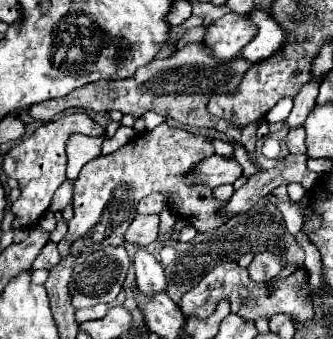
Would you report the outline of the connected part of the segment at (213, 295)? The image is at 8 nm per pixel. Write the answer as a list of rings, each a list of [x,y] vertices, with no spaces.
[[[227,261],[227,263],[217,265],[213,271],[209,271],[201,279],[201,283],[197,287],[187,291],[179,301],[179,309],[185,317],[207,319],[215,311],[215,305],[221,299],[227,299],[231,305],[231,313],[239,315],[245,321],[257,321],[261,317],[271,319],[277,313],[285,313],[295,323],[307,323],[309,319],[313,319],[313,305],[311,305],[311,297],[305,289],[305,283],[307,283],[305,269],[297,269],[293,275],[283,277],[283,279],[271,279],[269,283],[257,283],[249,277],[247,269],[237,265],[237,261]]]

